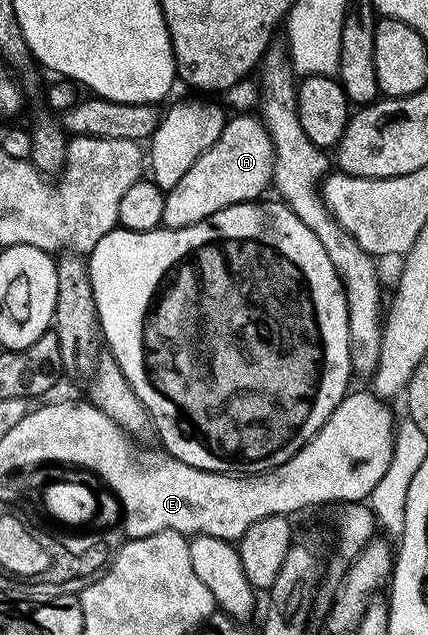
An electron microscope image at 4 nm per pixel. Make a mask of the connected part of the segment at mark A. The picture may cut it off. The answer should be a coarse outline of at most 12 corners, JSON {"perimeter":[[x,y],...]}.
{"perimeter":[[253,114],[165,193],[162,226],[185,229],[272,186],[274,146]]}

